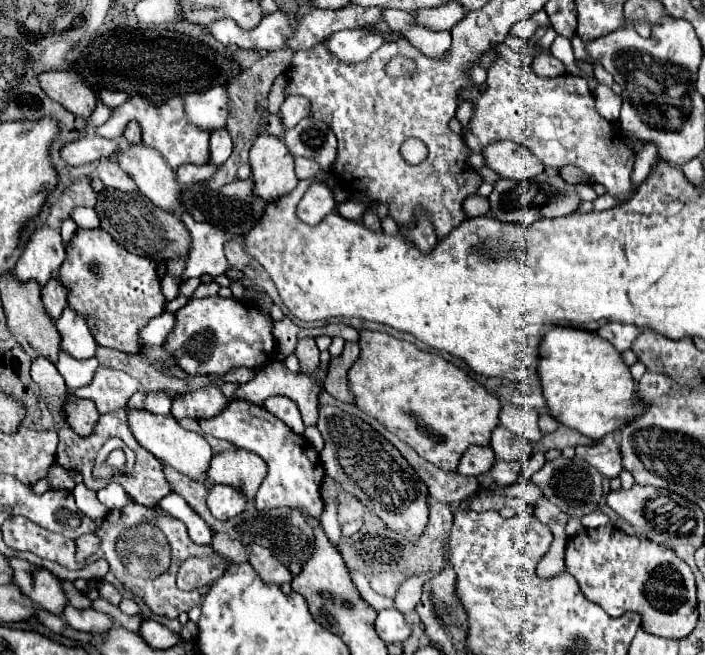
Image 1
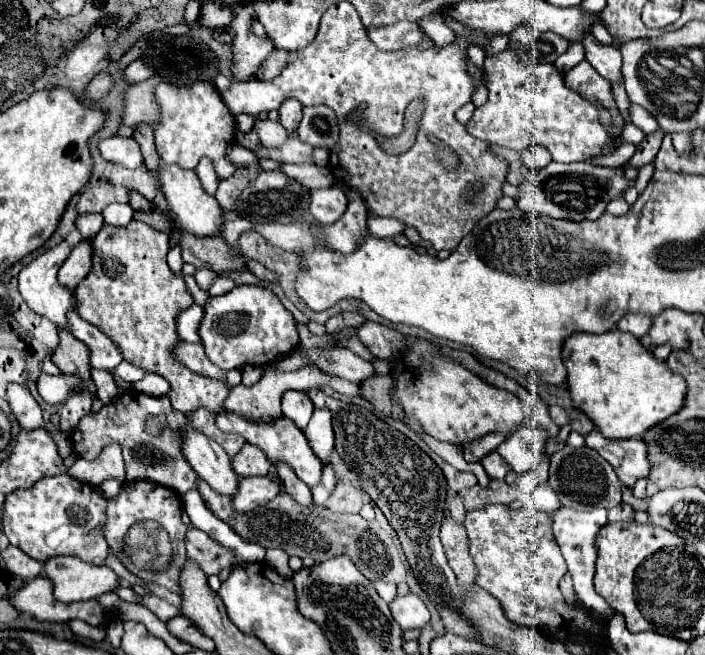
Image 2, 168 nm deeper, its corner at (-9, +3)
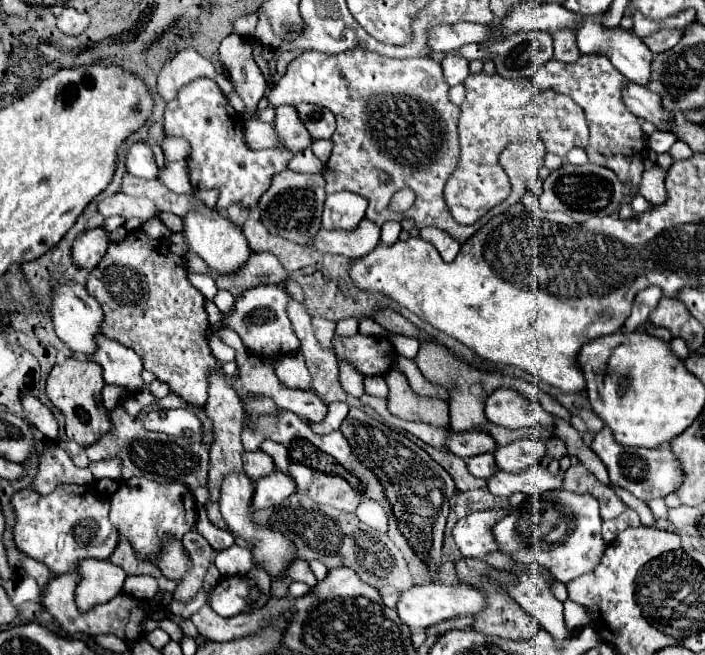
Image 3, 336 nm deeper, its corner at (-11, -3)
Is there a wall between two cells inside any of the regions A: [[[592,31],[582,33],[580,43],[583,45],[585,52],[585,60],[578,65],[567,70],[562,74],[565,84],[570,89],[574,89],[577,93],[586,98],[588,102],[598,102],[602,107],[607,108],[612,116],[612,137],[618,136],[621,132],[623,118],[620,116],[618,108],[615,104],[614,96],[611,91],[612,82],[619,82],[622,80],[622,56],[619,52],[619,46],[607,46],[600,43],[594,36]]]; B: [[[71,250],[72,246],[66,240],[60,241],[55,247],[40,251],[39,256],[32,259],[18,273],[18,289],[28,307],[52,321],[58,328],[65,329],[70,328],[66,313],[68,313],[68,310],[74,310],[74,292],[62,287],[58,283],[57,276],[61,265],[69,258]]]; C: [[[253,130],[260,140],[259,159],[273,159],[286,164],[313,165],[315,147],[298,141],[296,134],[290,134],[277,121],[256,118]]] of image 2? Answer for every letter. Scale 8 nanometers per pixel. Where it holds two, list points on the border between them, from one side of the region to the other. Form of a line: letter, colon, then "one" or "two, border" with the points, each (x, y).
A: two, border (585, 60), (605, 79), (611, 82)
B: one
C: two, border (290, 134), (287, 142), (280, 147), (267, 148), (262, 143), (260, 144)

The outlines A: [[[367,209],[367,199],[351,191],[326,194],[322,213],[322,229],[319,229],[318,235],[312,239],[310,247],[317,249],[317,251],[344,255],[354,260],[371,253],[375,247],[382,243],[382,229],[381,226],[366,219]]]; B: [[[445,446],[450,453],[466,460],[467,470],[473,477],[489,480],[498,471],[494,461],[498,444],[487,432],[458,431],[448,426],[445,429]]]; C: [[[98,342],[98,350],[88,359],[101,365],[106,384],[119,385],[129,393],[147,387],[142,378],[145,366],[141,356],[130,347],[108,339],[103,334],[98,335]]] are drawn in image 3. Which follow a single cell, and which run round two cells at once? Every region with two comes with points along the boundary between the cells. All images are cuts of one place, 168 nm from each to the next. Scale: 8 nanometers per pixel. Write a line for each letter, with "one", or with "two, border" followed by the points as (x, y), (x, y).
A: two, border (365, 218), (352, 230), (322, 229)
B: two, border (493, 454), (491, 452), (482, 452), (474, 454), (466, 460)
C: one

